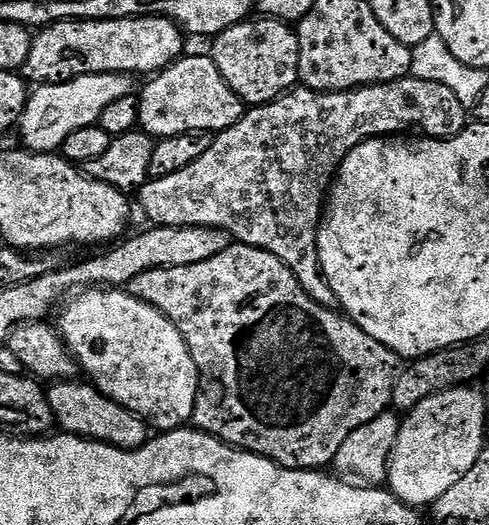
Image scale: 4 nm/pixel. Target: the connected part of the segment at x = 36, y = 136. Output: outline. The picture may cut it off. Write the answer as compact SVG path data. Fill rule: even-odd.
M91 73L60 85L39 86L29 96L18 126L18 133L24 136L23 148L34 153L56 153L74 131L97 124L110 103L129 96L133 92L132 81L127 73Z

